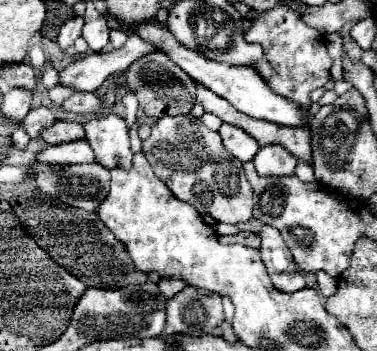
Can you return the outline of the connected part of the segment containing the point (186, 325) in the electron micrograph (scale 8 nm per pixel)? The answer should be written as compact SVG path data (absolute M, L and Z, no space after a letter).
M186 287L168 301L166 335L222 335L224 311L218 297L198 287Z

